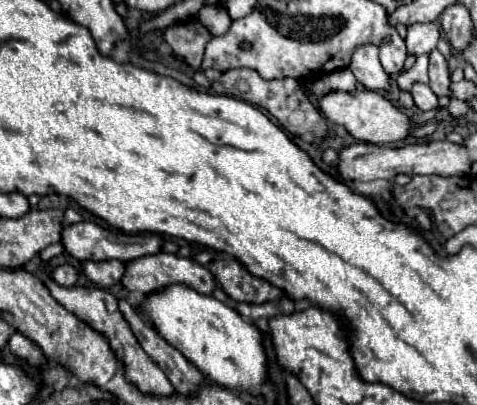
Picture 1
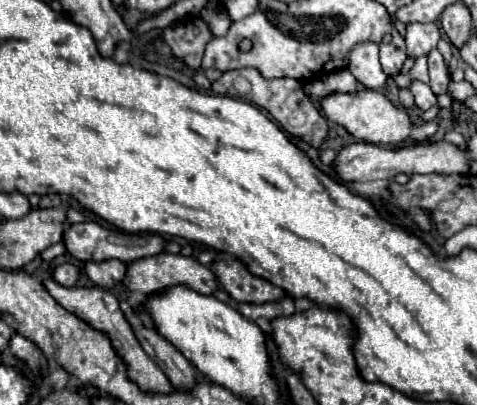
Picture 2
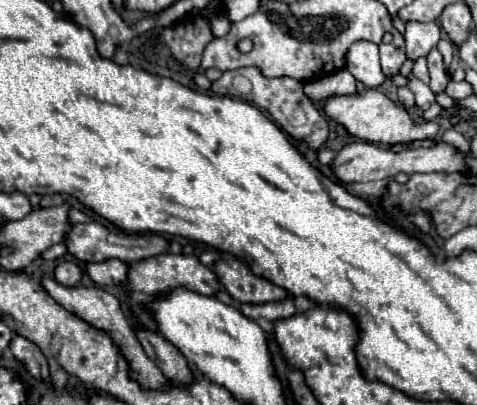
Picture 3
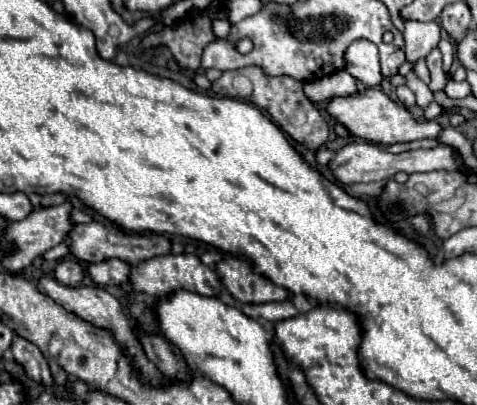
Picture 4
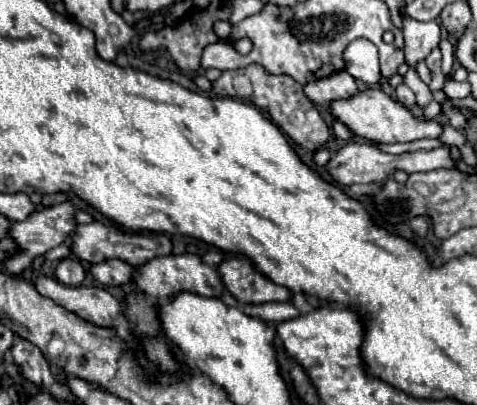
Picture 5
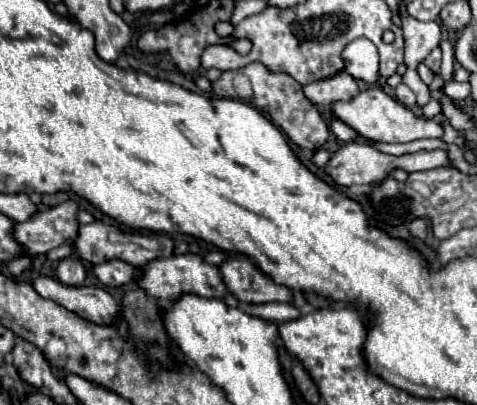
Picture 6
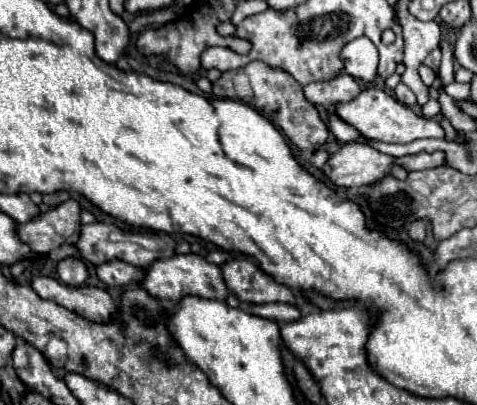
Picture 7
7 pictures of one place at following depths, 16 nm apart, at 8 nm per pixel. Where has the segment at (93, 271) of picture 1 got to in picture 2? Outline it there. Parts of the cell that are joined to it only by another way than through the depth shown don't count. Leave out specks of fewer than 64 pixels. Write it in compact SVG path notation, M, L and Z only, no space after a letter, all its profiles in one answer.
M104 260L104 262L86 262L88 278L98 286L114 286L124 280L128 264L120 260Z

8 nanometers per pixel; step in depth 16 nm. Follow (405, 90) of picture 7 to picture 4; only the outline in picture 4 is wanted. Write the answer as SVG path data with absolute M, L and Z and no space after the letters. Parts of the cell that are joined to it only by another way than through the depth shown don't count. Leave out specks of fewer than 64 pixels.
M398 86L396 88L396 96L398 96L398 100L406 106L406 108L412 108L416 102L414 102L414 94L412 94L412 90L408 88L408 86Z

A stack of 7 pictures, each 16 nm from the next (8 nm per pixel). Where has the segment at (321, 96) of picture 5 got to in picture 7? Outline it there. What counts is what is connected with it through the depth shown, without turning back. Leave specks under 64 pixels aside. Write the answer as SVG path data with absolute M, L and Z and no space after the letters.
M346 72L340 74L338 78L334 78L332 82L314 82L304 86L304 94L306 100L316 104L316 106L334 106L338 102L350 102L360 94L360 86L358 82L348 76Z

